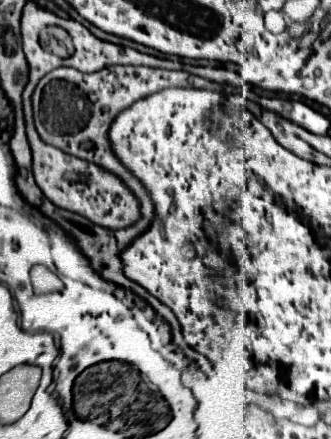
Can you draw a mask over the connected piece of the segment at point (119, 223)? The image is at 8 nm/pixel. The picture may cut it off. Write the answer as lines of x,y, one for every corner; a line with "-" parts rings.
32,128
32,172
42,194
56,204
58,208
80,214
86,220
92,220
98,226
106,226
110,230
126,228
138,220
138,204
130,190
110,172
104,172
100,166
76,160
72,156
62,154
62,150
48,148
42,140
38,140
36,130

